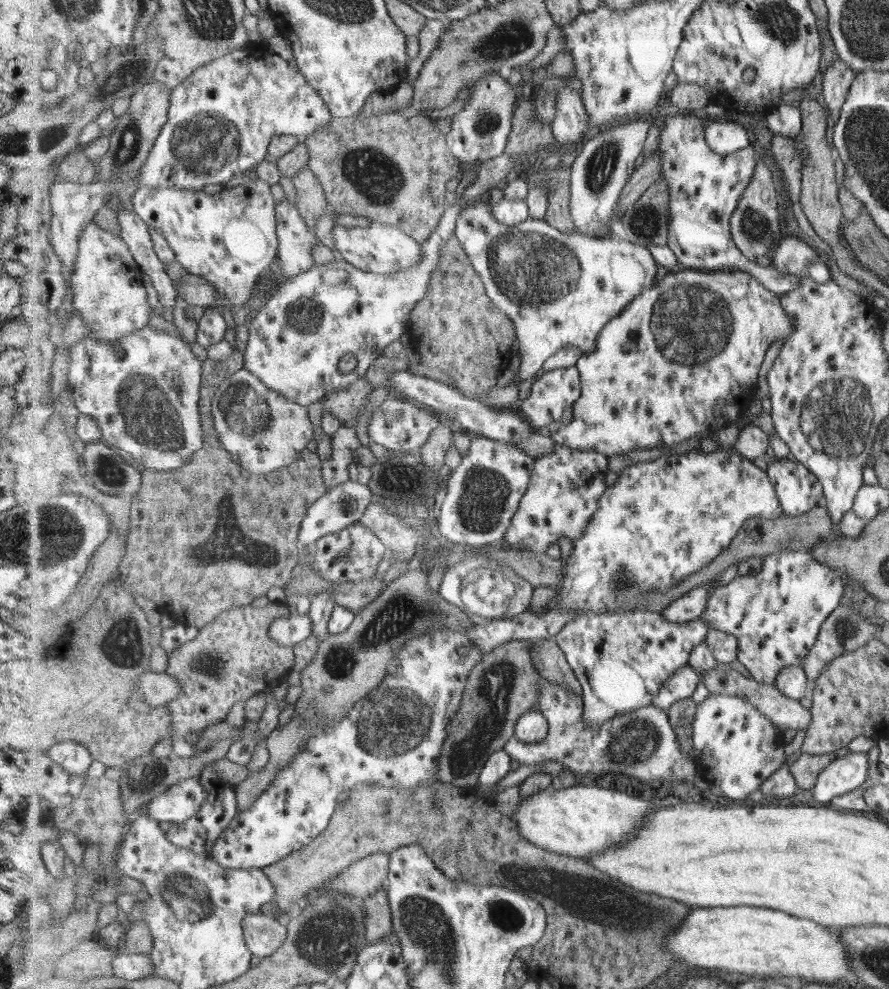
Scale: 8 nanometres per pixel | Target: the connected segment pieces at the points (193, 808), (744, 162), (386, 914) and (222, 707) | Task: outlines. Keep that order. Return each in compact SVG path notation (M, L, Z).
M191 777L175 783L163 791L158 797L152 799L144 808L144 812L149 814L151 818L159 820L159 822L185 823L199 813L199 809L203 807L207 797L209 797L209 792L207 792L207 788L199 782L199 777Z
M665 108L660 131L662 178L671 194L668 246L687 269L712 271L732 266L751 273L777 295L797 289L803 275L791 276L779 270L759 266L745 256L732 237L731 217L738 209L745 188L755 175L757 152L749 146L721 155L706 139L707 119L700 113Z
M384 885L379 892L371 894L364 898L365 913L367 918L368 944L375 944L383 940L383 938L393 935L393 912L391 912L391 904L389 904L389 892L387 885Z
M269 602L264 608L233 608L203 627L195 639L171 653L166 672L183 683L183 694L168 705L174 725L174 740L225 721L237 702L251 698L253 694L275 685L285 673L289 674L295 666L293 648L276 644L269 636L273 622L289 616L289 608L280 602Z

